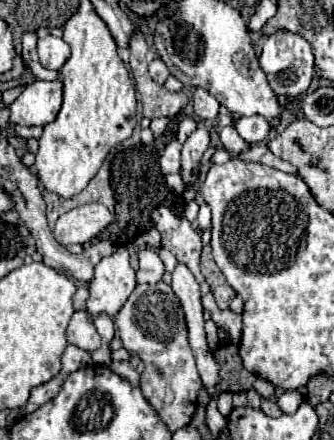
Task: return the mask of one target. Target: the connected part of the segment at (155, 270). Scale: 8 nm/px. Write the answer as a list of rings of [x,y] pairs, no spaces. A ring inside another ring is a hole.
[[[139,249],[137,255],[139,255],[137,283],[159,283],[165,273],[161,257],[153,249]]]

